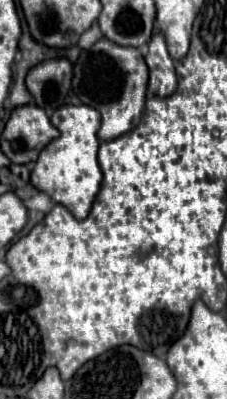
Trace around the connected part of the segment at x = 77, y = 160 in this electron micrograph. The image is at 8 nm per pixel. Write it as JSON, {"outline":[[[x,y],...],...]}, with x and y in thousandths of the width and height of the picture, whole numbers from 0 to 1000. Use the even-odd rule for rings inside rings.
{"outline":[[[278,263],[225,288],[225,308],[260,323],[260,343],[233,348],[163,393],[137,434],[137,464],[207,484],[242,509],[286,514],[322,544],[374,549],[410,514],[410,499],[454,454],[445,419],[427,409],[427,323],[445,288],[392,263]]]}

